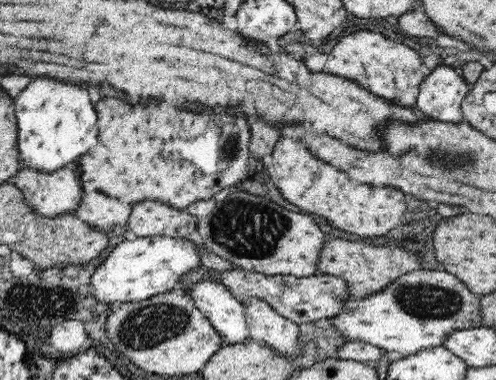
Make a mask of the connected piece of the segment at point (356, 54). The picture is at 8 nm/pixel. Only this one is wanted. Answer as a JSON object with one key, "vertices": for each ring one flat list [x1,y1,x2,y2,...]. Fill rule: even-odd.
{"vertices":[[360,30,350,36,344,36,328,55,324,72,336,74,348,80,358,82,366,90,384,100,396,102,400,106,415,106,420,85,425,79,420,71,422,61,417,52,406,44,398,44,378,32]]}

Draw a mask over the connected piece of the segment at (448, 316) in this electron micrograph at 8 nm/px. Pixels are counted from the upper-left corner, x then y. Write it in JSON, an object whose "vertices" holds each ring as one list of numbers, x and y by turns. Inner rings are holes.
{"vertices":[[410,270,392,280,382,290,364,298,353,297,342,302,342,310,328,318,334,331,344,335,344,340,372,344,383,350,394,350,408,355,440,346,456,328,480,327,480,299,446,270]]}

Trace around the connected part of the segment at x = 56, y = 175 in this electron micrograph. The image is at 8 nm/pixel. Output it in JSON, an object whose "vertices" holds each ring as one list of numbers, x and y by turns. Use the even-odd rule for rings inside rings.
{"vertices":[[66,166,51,173,41,174,26,167,17,172,15,186,22,191,24,203,44,218,74,213,82,198,76,171]]}

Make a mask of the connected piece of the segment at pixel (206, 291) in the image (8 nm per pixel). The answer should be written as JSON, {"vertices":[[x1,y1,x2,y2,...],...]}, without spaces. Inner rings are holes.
{"vertices":[[204,279,191,288,191,298,212,323,223,344,243,343,249,337,244,305,232,293,212,279]]}

